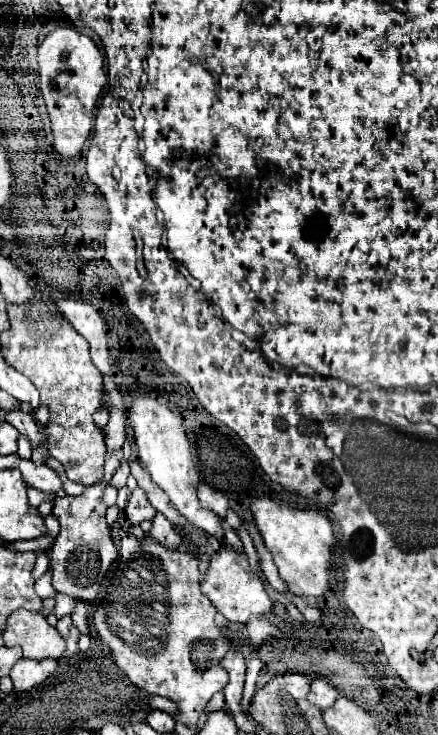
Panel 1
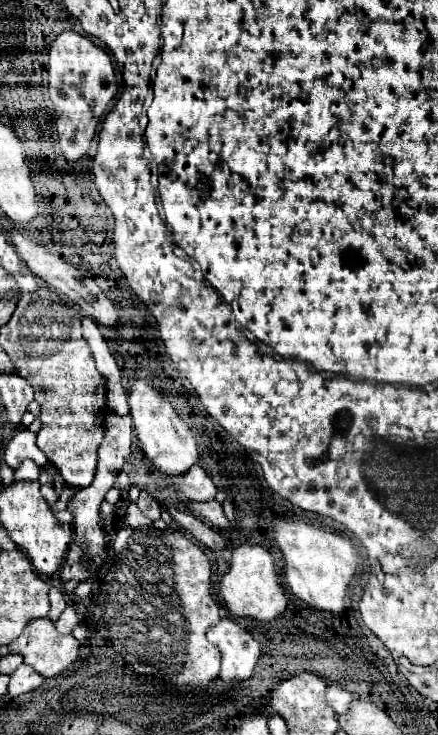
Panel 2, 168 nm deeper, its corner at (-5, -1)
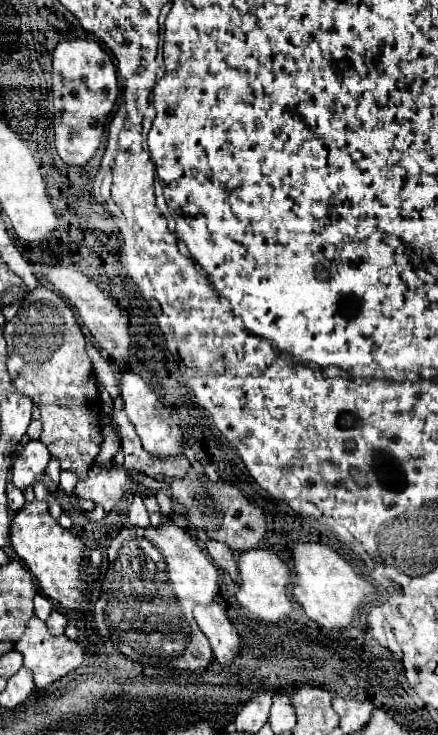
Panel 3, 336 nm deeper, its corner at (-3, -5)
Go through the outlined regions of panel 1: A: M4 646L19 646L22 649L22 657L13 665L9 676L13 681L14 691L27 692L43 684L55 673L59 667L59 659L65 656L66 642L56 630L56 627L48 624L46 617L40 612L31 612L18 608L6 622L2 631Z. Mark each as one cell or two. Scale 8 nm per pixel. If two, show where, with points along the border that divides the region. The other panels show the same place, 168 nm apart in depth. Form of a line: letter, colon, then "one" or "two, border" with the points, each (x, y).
A: two, border (22, 657), (35, 659), (55, 657), (58, 659)

